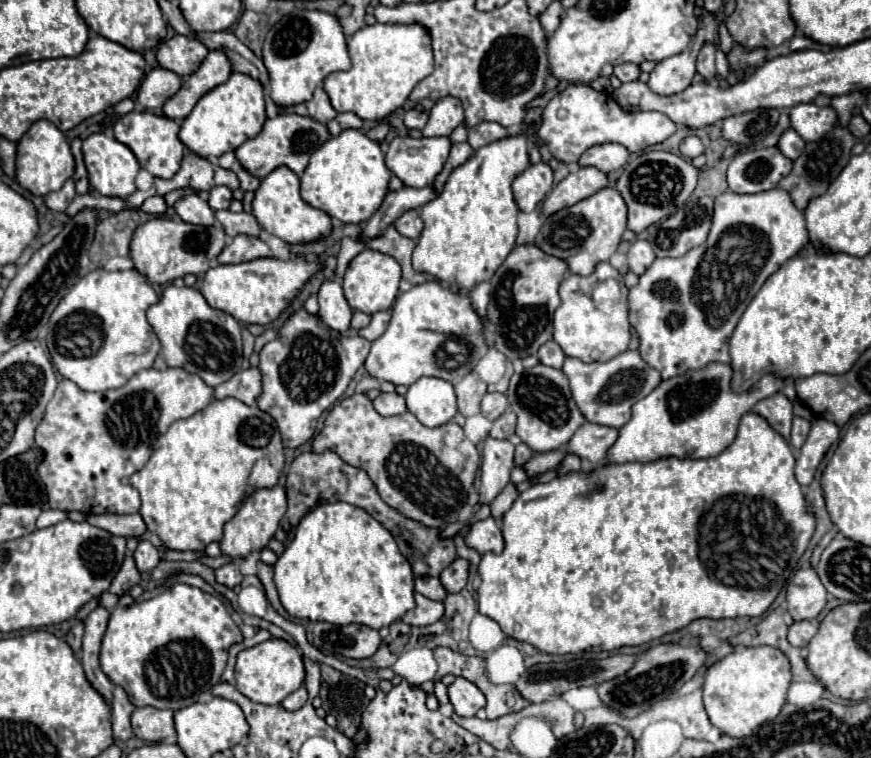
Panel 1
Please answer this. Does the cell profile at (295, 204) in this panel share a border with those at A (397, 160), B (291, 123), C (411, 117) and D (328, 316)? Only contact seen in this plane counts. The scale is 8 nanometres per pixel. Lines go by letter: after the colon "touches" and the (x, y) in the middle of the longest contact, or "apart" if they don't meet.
A: apart
B: touches (281, 166)
C: apart
D: apart

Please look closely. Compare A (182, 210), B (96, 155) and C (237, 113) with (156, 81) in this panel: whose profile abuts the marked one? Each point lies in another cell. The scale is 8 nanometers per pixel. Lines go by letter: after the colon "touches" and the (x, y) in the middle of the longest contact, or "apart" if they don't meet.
A: apart
B: apart
C: apart

